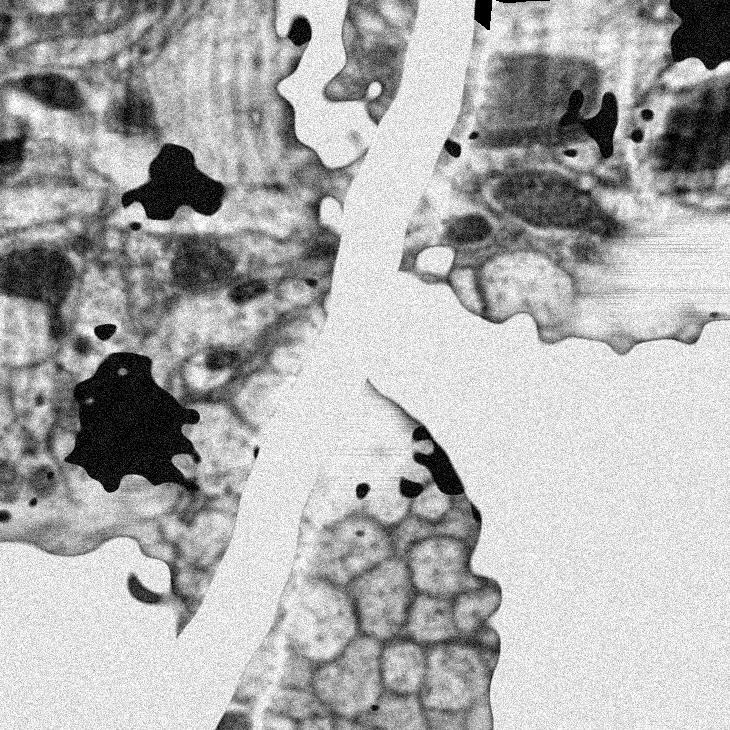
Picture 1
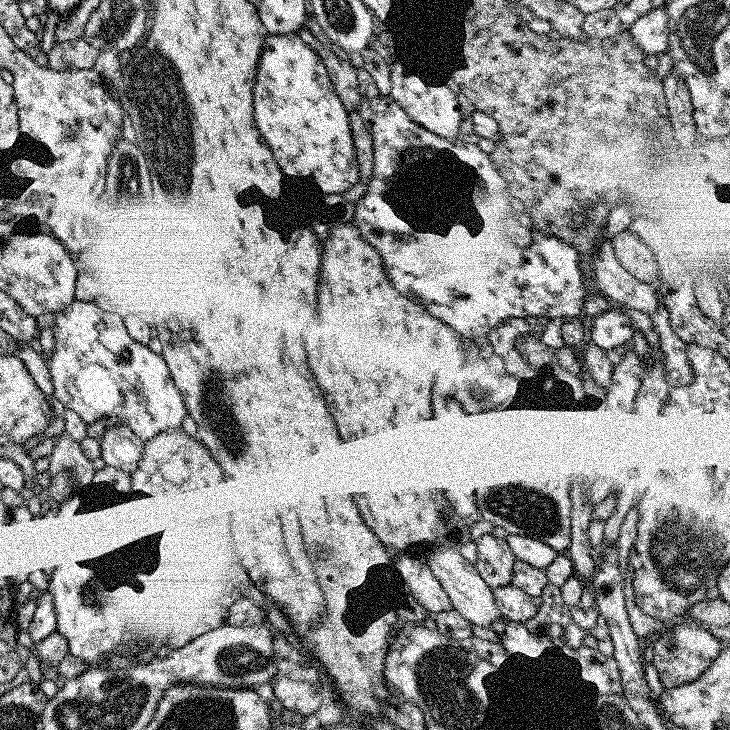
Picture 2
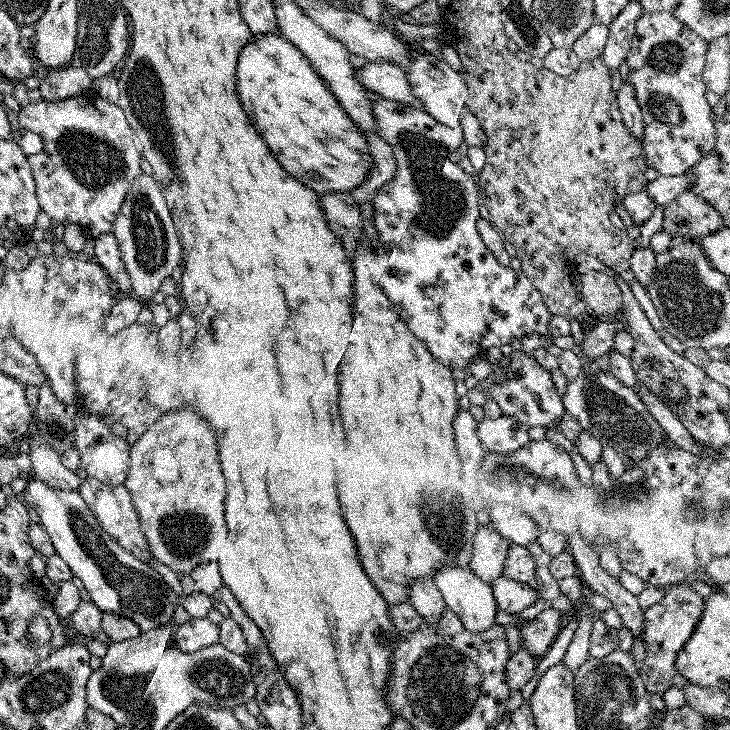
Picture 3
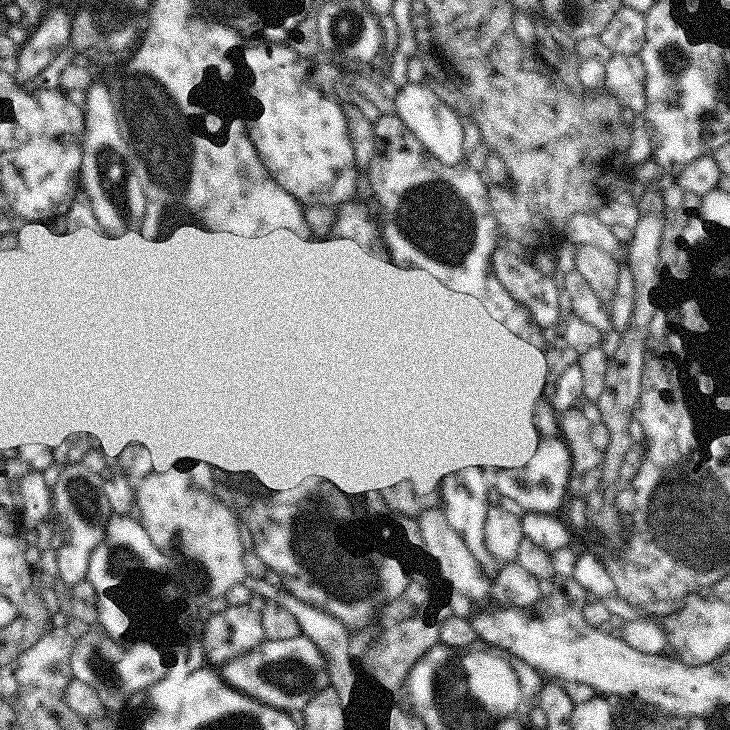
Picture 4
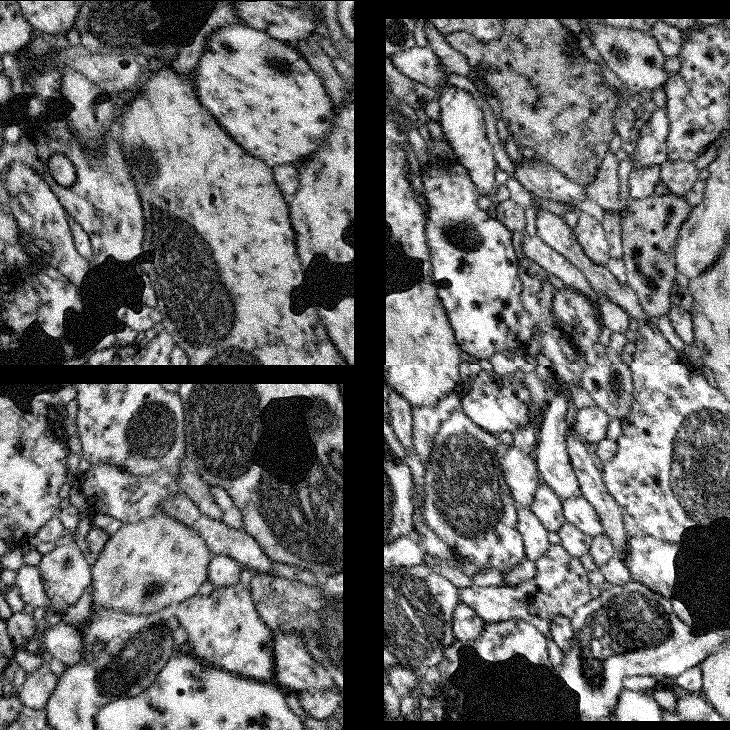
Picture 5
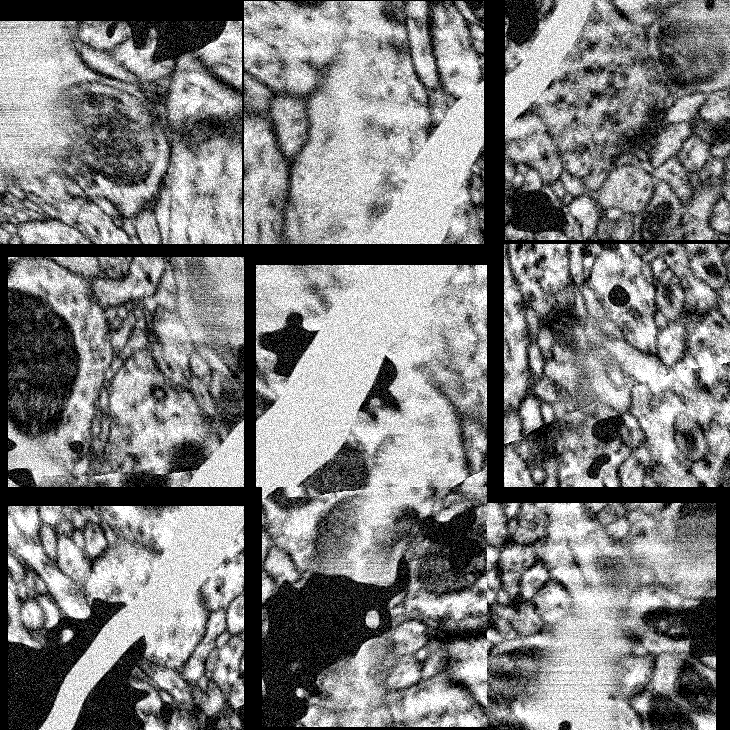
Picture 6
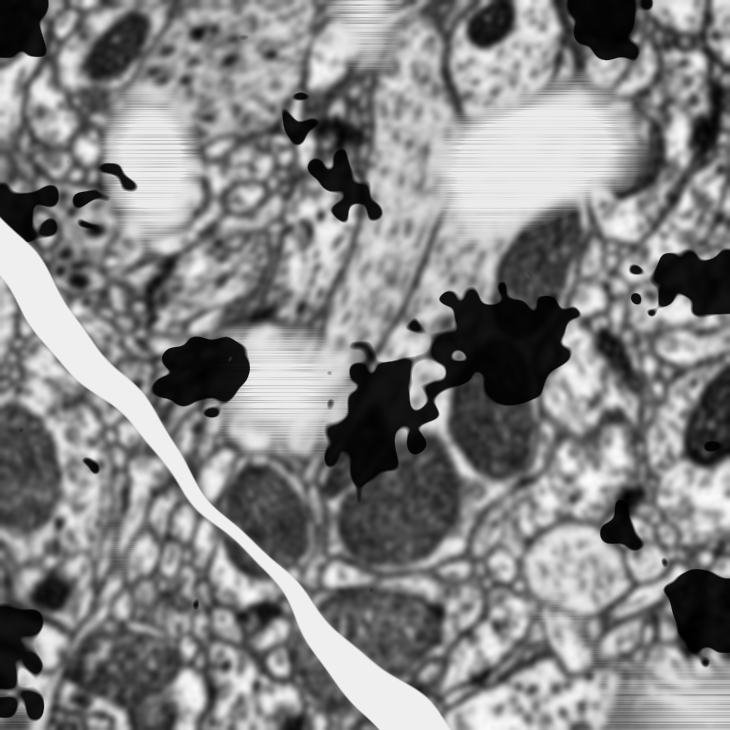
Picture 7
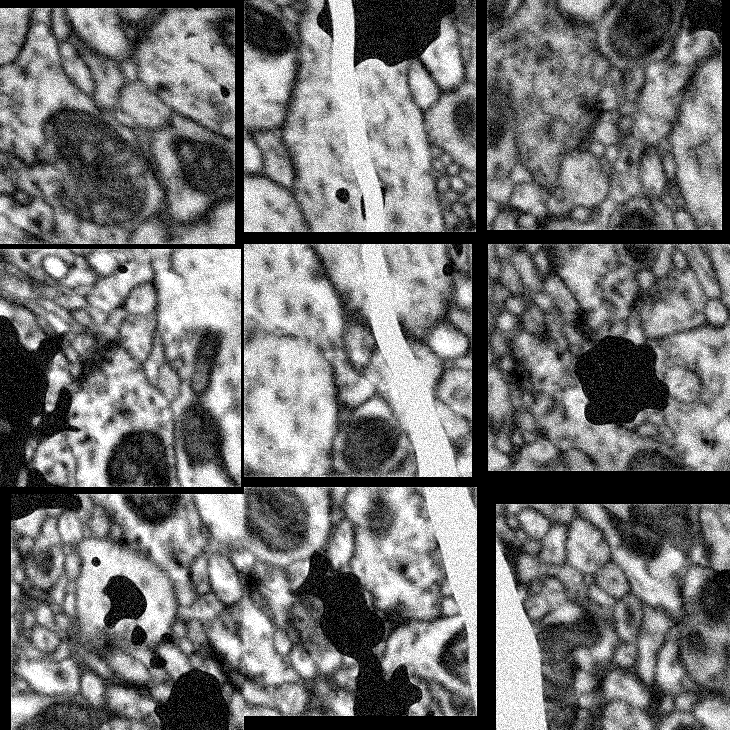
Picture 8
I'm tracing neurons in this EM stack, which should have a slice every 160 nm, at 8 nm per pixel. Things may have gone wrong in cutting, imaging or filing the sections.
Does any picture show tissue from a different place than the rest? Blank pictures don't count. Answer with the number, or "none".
1

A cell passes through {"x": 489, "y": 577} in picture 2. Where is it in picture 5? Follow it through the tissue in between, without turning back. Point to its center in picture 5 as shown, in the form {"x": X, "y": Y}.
{"x": 518, "y": 471}

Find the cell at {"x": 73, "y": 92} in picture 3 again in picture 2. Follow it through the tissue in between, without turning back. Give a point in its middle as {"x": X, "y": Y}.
{"x": 74, "y": 55}

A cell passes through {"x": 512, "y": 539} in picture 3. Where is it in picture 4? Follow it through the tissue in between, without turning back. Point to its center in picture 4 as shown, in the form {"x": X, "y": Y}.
{"x": 547, "y": 534}

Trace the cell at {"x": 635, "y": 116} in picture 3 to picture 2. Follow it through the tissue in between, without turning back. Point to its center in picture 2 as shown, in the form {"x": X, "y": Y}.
{"x": 675, "y": 96}

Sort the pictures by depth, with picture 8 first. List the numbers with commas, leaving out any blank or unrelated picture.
8, 6, 7, 5, 4, 2, 3

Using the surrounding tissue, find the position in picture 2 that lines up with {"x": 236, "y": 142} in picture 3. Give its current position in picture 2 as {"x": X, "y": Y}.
{"x": 241, "y": 152}

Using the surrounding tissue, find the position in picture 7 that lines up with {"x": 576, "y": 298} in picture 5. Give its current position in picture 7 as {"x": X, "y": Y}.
{"x": 194, "y": 275}

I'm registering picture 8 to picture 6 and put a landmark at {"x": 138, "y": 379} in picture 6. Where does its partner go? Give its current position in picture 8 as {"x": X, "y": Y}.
{"x": 98, "y": 396}

